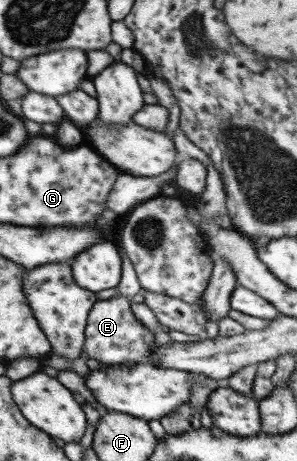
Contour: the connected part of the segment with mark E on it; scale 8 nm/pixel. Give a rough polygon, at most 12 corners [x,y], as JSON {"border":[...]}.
{"border":[[129,298],[97,300],[83,349],[100,365],[150,363]]}

